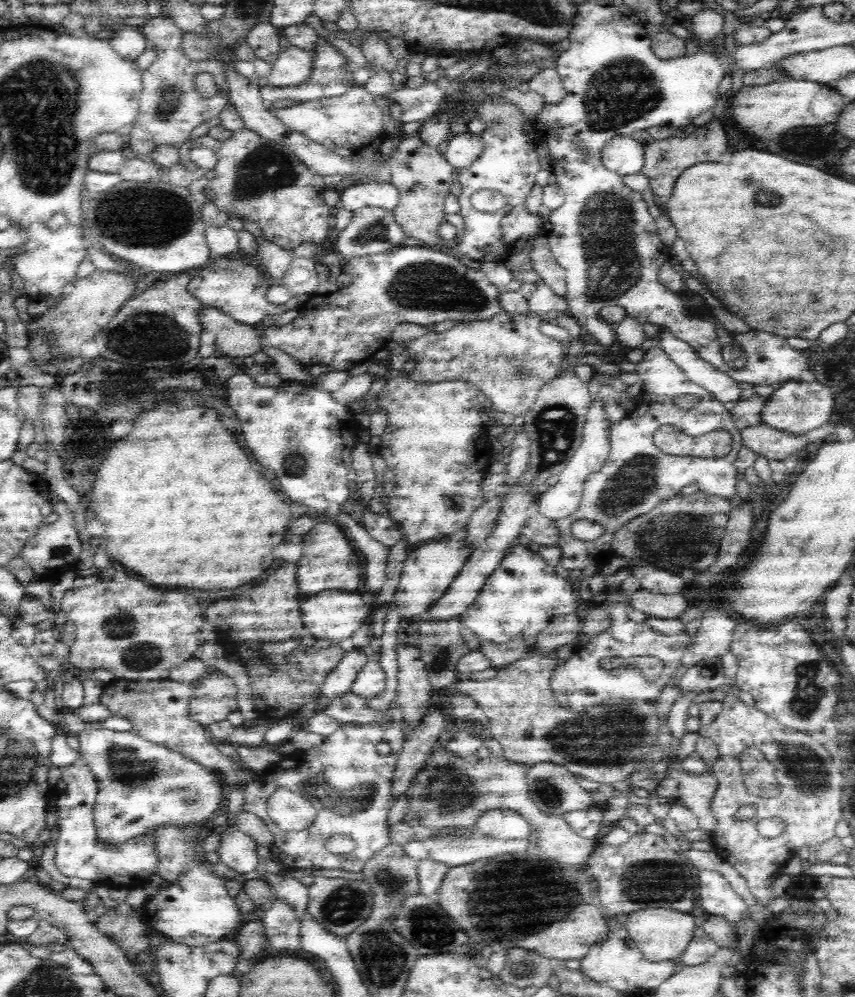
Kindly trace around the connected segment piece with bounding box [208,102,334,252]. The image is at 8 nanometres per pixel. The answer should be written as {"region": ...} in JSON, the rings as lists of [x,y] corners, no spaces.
{"region":[[[232,103],[227,104],[219,118],[220,126],[232,133],[232,137],[225,140],[217,150],[215,176],[208,182],[208,188],[214,192],[210,200],[214,207],[230,217],[239,218],[241,222],[245,220],[254,222],[260,227],[262,235],[272,247],[288,249],[292,252],[302,242],[310,242],[310,240],[323,245],[322,240],[328,234],[328,220],[334,211],[328,209],[324,203],[322,193],[326,187],[320,173],[314,173],[306,168],[288,147],[274,143],[268,144],[258,134],[245,128]]]}

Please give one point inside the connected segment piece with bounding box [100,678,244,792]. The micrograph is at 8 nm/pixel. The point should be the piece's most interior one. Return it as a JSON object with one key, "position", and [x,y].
{"position":[159,710]}

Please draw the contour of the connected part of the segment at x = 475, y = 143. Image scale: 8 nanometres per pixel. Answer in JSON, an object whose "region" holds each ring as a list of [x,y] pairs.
{"region":[[[468,131],[458,134],[458,136],[452,136],[446,152],[443,153],[448,164],[458,170],[468,168],[468,165],[480,156],[482,149],[480,137],[480,135],[470,134]]]}

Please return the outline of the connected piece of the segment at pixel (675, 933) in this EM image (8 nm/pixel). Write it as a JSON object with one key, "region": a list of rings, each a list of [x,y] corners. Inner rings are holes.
{"region":[[[645,908],[641,911],[631,912],[623,926],[628,940],[636,946],[644,961],[664,962],[679,958],[692,941],[695,932],[694,917],[690,913],[666,910],[666,908]]]}

